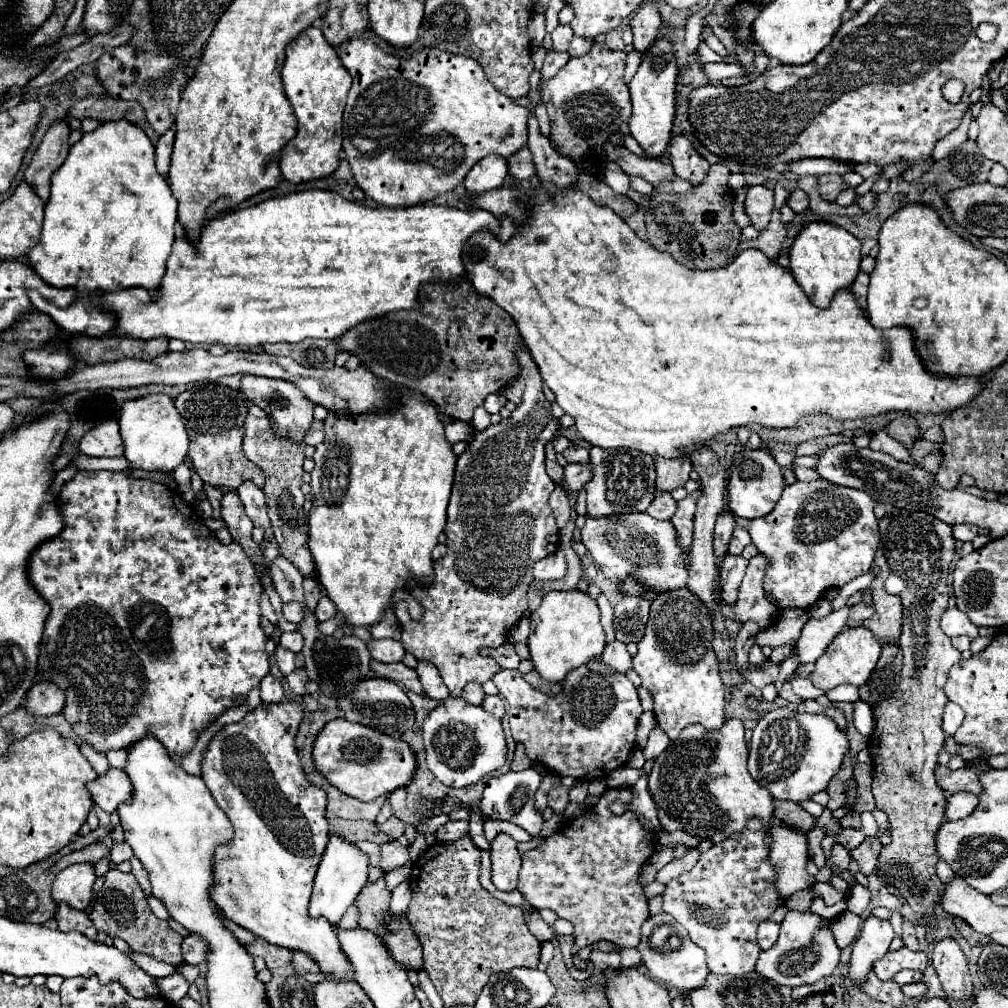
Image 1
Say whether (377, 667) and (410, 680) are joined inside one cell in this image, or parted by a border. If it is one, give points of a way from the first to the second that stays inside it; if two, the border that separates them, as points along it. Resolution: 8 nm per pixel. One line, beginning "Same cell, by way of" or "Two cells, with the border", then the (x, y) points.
Same cell, by way of (409, 682)

